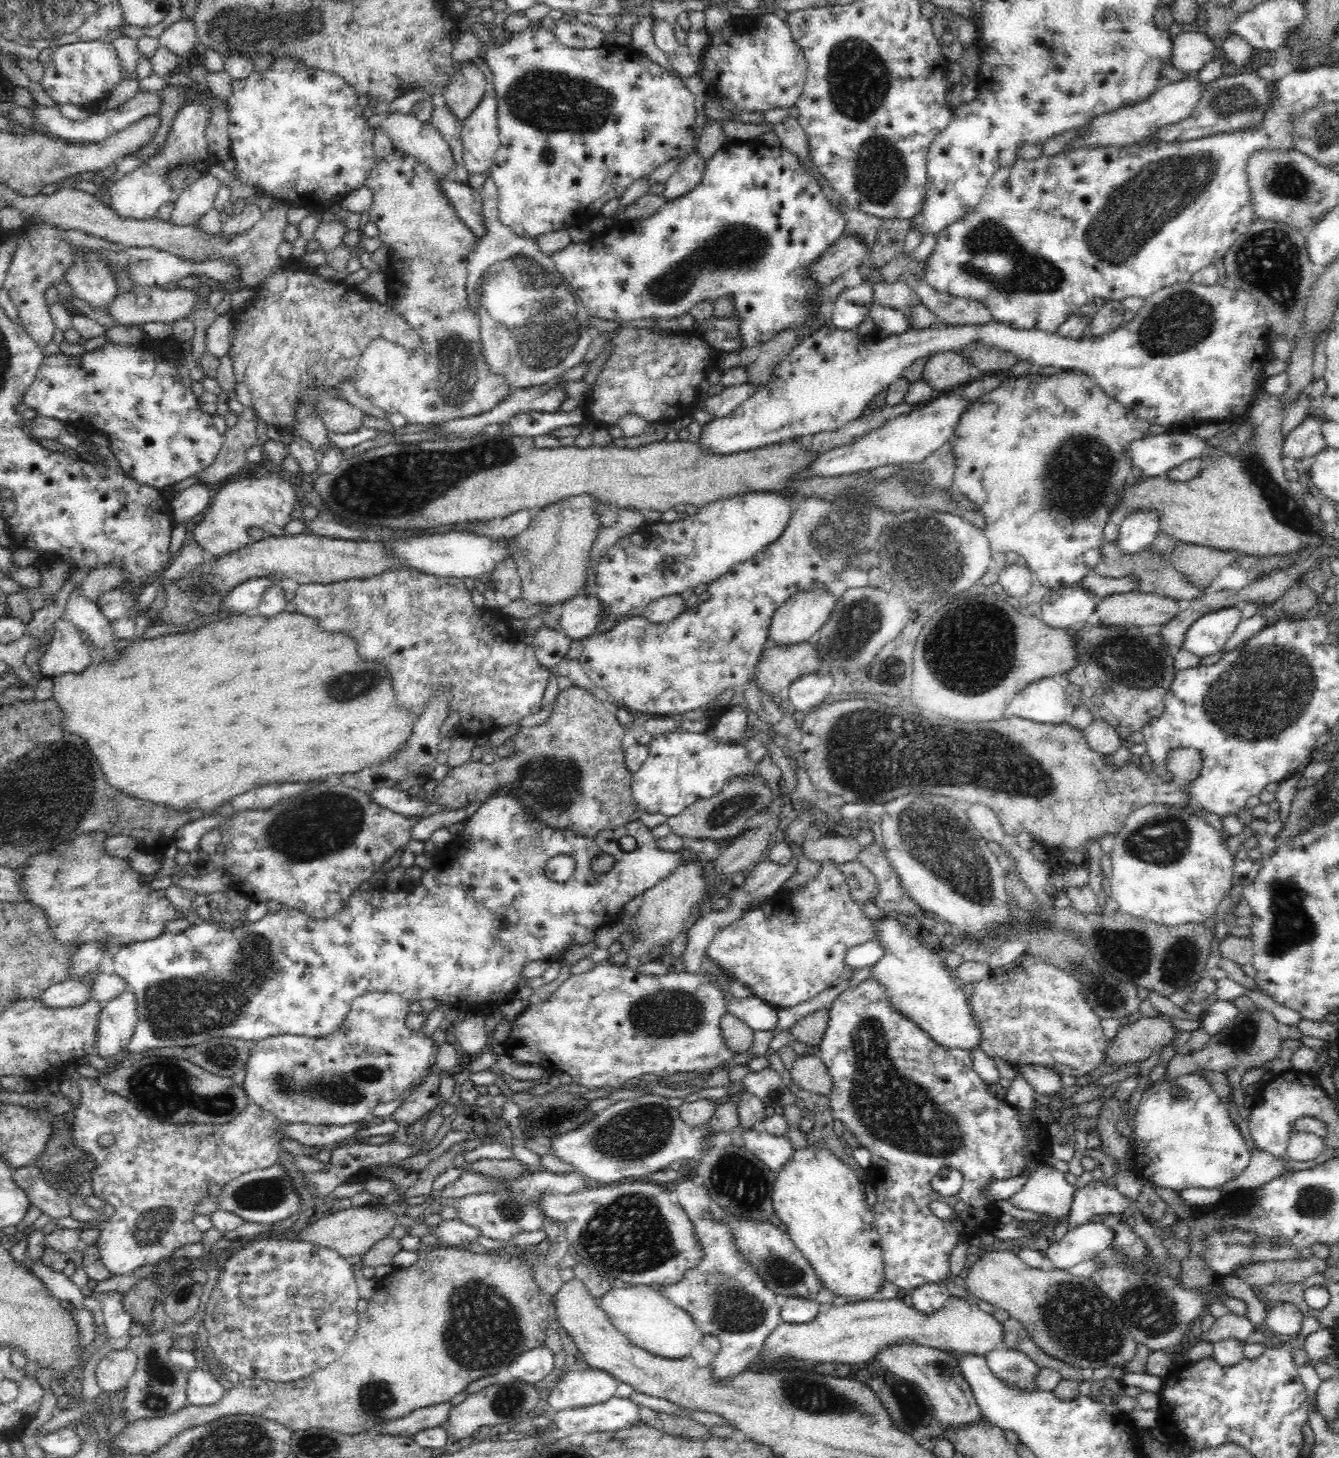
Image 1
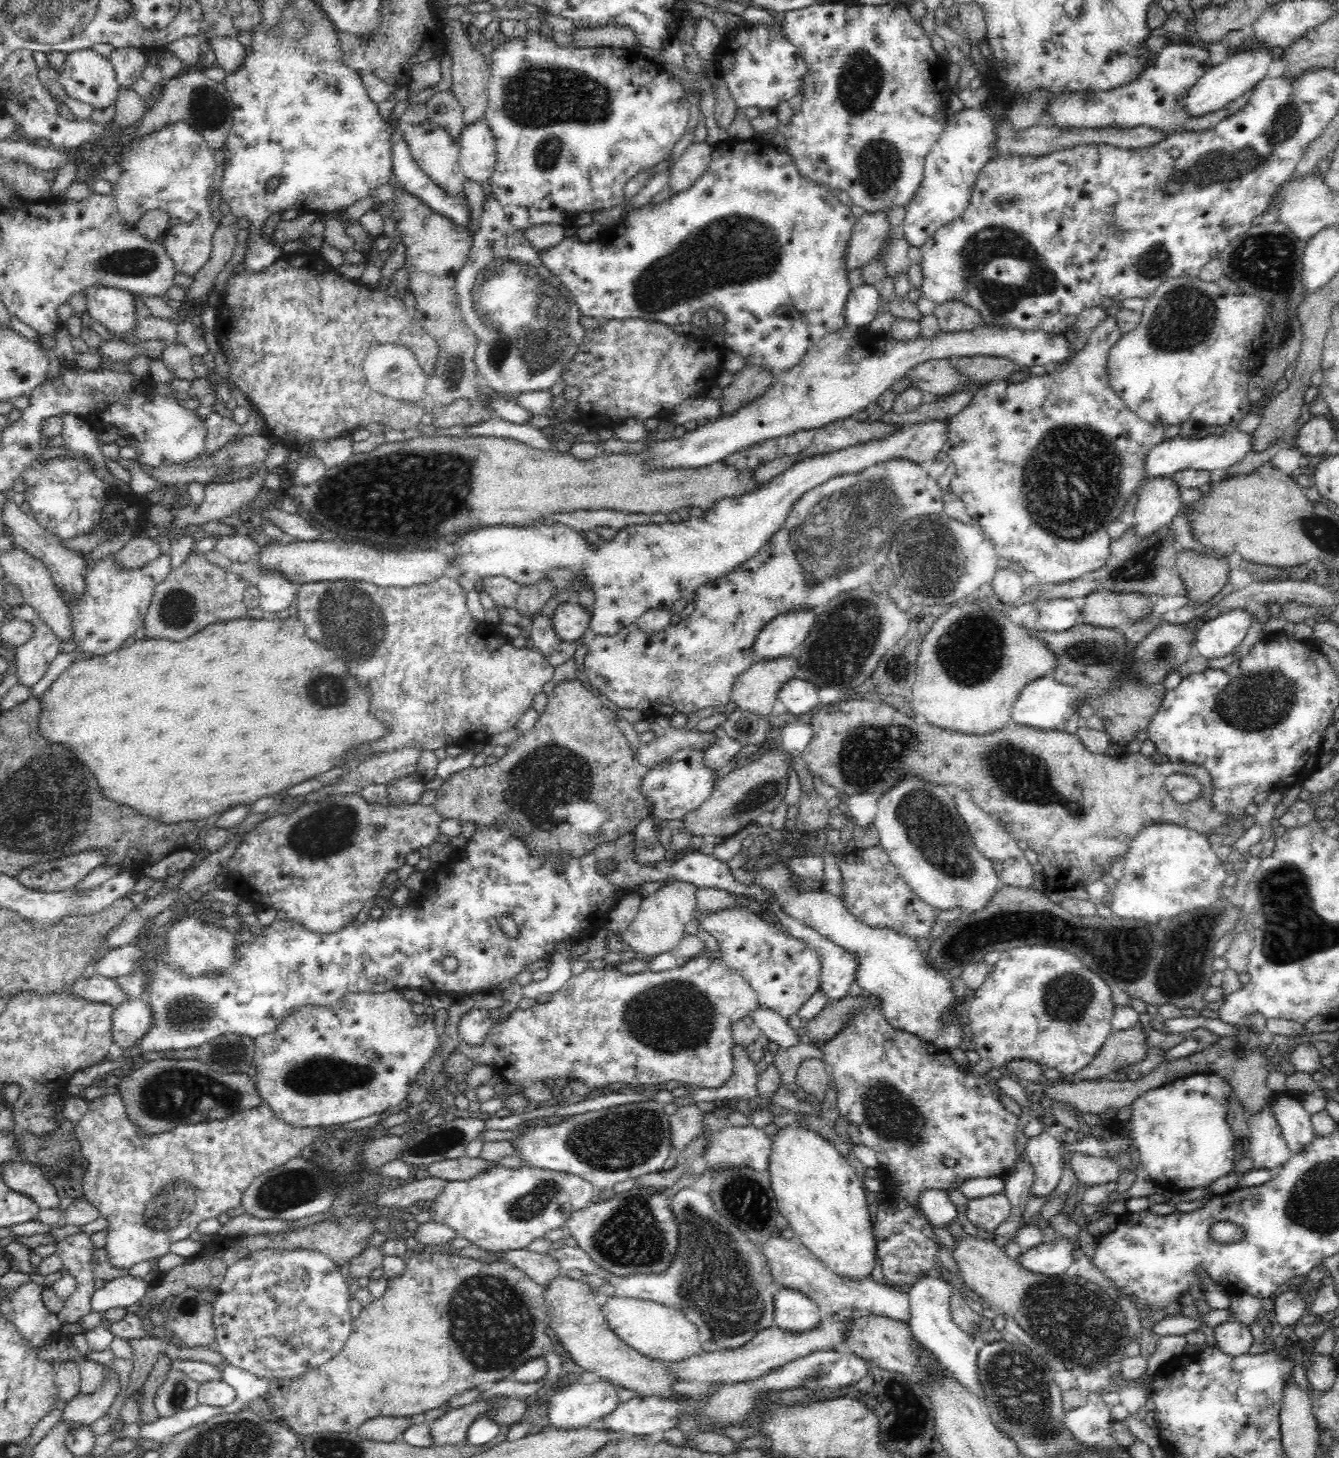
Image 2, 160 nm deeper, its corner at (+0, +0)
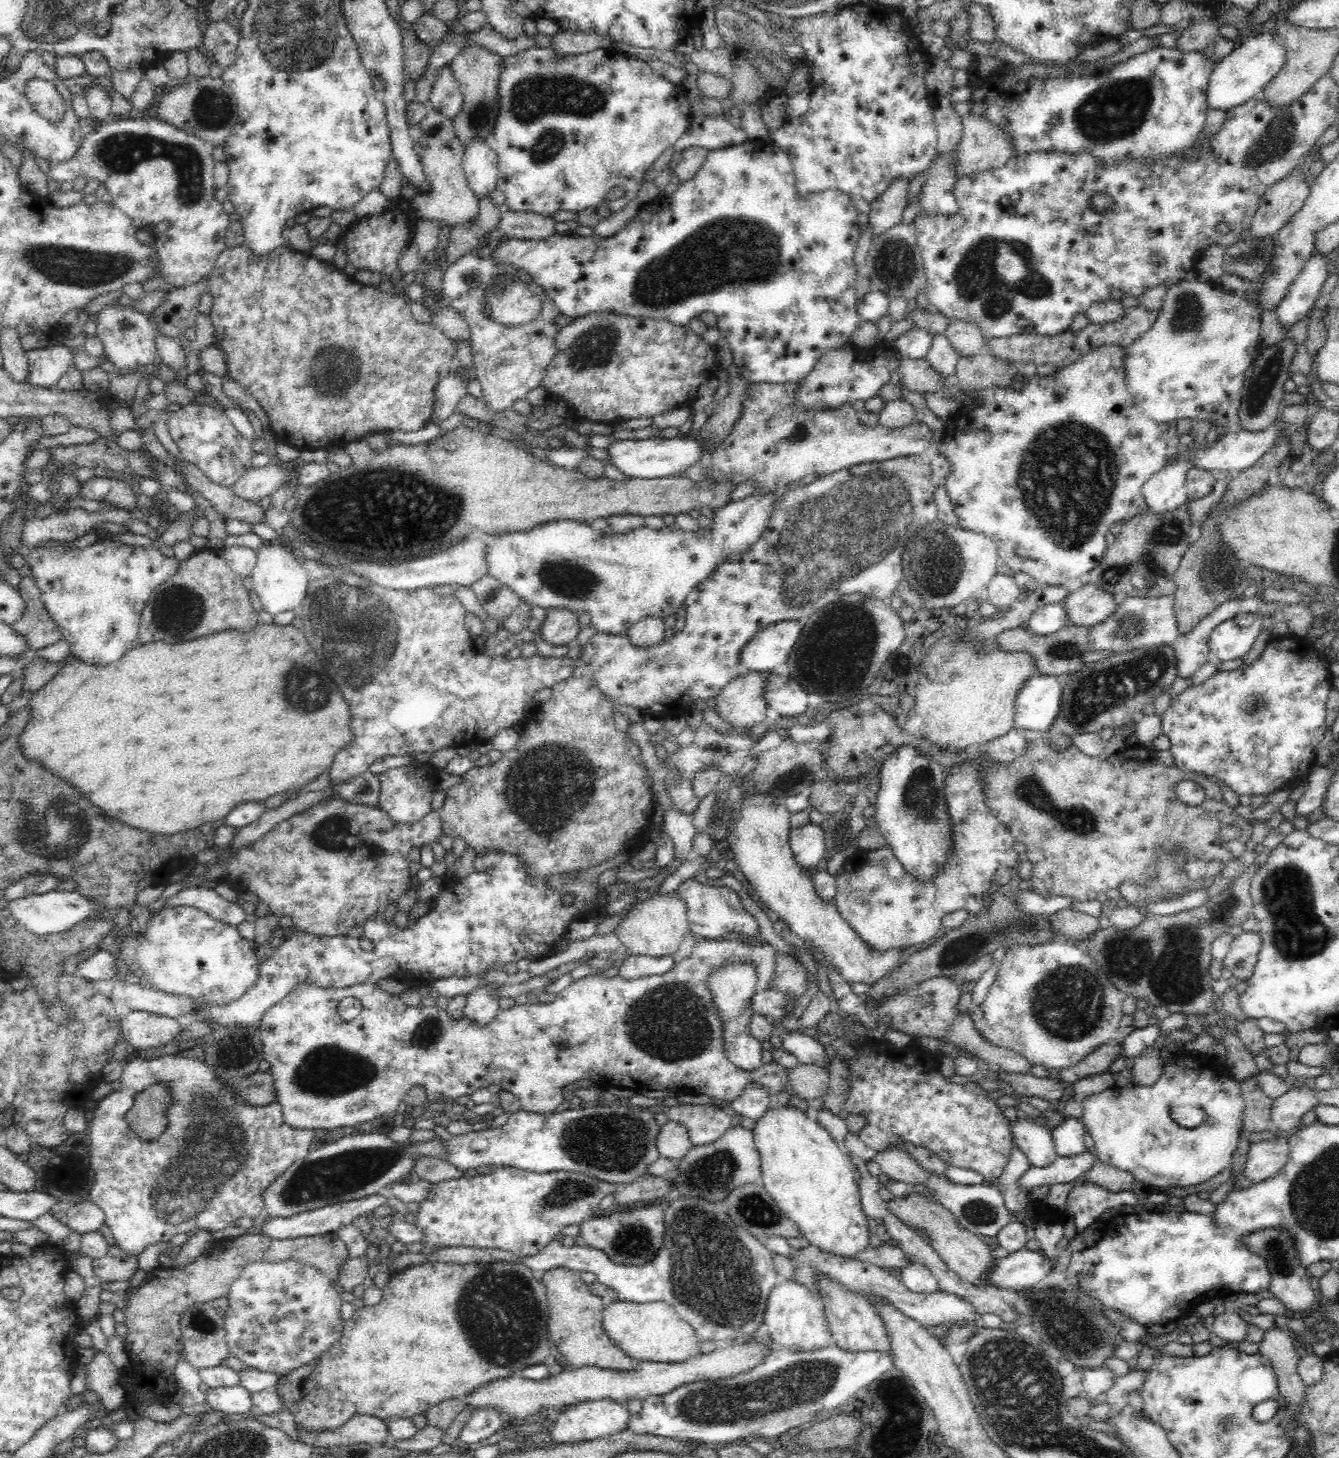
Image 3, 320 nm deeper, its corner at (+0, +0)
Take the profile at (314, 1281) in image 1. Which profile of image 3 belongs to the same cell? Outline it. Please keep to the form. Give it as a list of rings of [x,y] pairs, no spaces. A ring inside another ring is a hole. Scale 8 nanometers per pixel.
[[[296,1261],[255,1262],[245,1266],[240,1278],[235,1280],[228,1294],[230,1308],[226,1312],[226,1345],[232,1357],[248,1364],[250,1368],[286,1374],[304,1364],[317,1361],[342,1335],[343,1324],[340,1319],[342,1300],[333,1284],[316,1268]]]

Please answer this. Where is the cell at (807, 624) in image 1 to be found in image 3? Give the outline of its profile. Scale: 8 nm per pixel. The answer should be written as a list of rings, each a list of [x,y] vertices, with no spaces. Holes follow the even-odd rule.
[[[782,621],[759,630],[740,650],[741,671],[770,674],[782,670],[800,628],[798,621]]]

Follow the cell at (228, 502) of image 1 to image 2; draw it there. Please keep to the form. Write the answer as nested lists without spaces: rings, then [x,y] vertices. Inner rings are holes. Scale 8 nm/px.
[[[240,532],[234,535],[216,537],[215,550],[228,559],[228,562],[256,561],[261,551],[261,544]]]

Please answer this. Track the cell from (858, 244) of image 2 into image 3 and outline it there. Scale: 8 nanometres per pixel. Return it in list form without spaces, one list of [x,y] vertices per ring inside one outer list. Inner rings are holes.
[[[900,176],[886,190],[871,202],[869,225],[874,236],[880,236],[888,228],[901,222],[902,214],[908,202],[908,187],[913,178]]]

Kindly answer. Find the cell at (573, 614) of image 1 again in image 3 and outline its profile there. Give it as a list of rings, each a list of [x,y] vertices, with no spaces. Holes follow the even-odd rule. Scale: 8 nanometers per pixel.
[[[550,609],[538,632],[541,639],[552,646],[570,644],[579,633],[578,614],[568,609]]]

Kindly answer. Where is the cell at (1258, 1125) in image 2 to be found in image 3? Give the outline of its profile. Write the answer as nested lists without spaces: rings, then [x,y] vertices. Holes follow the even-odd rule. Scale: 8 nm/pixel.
[[[1287,1134],[1279,1135],[1275,1140],[1260,1141],[1249,1148],[1242,1171],[1251,1184],[1272,1178],[1287,1163],[1289,1139]]]

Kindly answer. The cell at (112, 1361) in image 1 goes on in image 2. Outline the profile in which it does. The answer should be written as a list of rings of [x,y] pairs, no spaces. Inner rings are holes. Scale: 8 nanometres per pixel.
[[[108,1369],[104,1384],[92,1394],[78,1394],[69,1400],[58,1424],[65,1424],[70,1430],[83,1426],[90,1427],[98,1419],[106,1416],[119,1391],[118,1376],[113,1369]]]

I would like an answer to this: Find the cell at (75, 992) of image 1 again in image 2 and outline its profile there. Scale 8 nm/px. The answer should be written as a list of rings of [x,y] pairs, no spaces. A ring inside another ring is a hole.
[[[96,972],[88,978],[77,978],[70,989],[84,1000],[106,1003],[112,1007],[128,1001],[127,994],[116,984],[115,979],[102,977]]]

